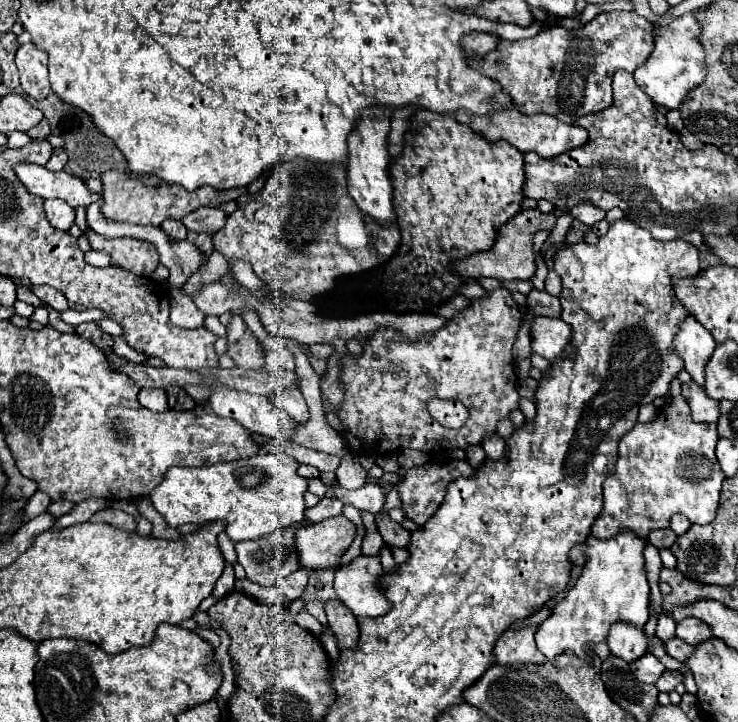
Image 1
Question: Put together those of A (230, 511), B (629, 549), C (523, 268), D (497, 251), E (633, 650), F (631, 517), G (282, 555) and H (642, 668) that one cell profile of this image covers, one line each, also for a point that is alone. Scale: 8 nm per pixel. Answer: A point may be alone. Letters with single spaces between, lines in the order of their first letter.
A
B
C D
E
F
G
H

